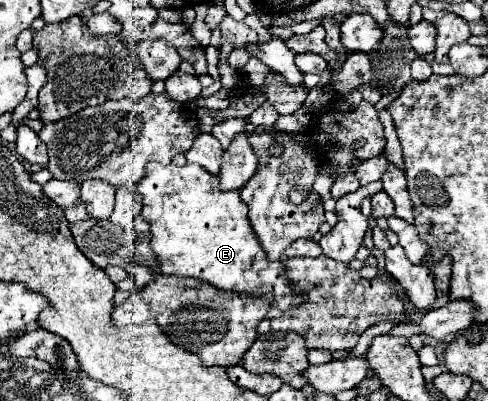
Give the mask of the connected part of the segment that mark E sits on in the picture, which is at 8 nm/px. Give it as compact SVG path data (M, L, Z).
M147 164L145 176L137 182L143 196L141 216L151 224L151 250L159 262L161 274L189 276L211 286L247 296L283 296L293 294L289 280L281 276L281 262L269 264L261 244L253 236L247 220L247 208L239 192L221 192L217 176L197 164L163 166Z

